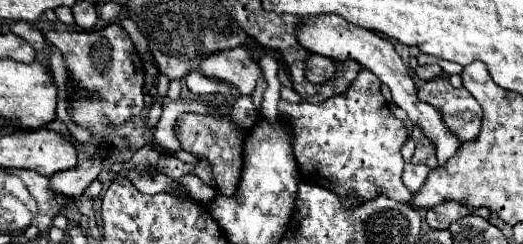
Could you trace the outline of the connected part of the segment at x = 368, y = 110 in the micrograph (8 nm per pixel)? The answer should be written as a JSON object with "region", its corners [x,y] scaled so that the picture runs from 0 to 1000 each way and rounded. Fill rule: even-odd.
{"region":[[[692,291],[658,389],[631,398],[604,430],[535,414],[532,455],[554,504],[562,635],[581,742],[608,742],[635,775],[665,848],[673,848],[662,816],[669,783],[685,799],[688,832],[723,807],[723,791],[769,832],[788,824],[788,791],[769,758],[765,725],[774,660],[765,611],[784,553],[776,512],[746,463],[715,299]],[[620,734],[631,750],[620,750]]]}

